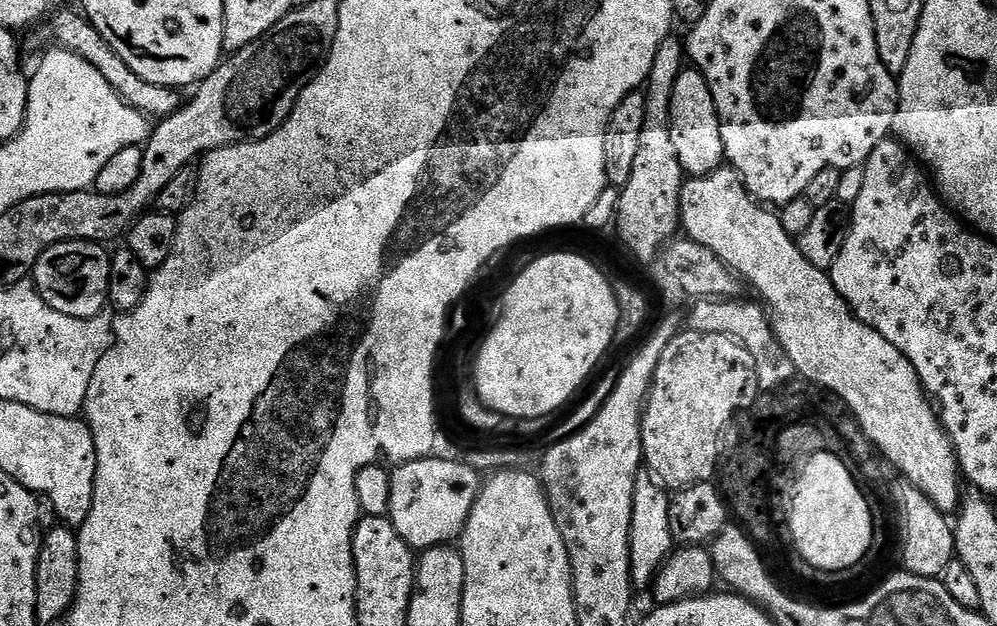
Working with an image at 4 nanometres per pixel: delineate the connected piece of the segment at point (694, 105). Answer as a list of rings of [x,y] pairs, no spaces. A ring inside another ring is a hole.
[[[685,70],[680,73],[678,82],[674,82],[668,125],[670,138],[674,138],[674,151],[678,154],[678,162],[689,177],[709,176],[725,163],[718,110],[714,106],[710,86],[699,70]]]

